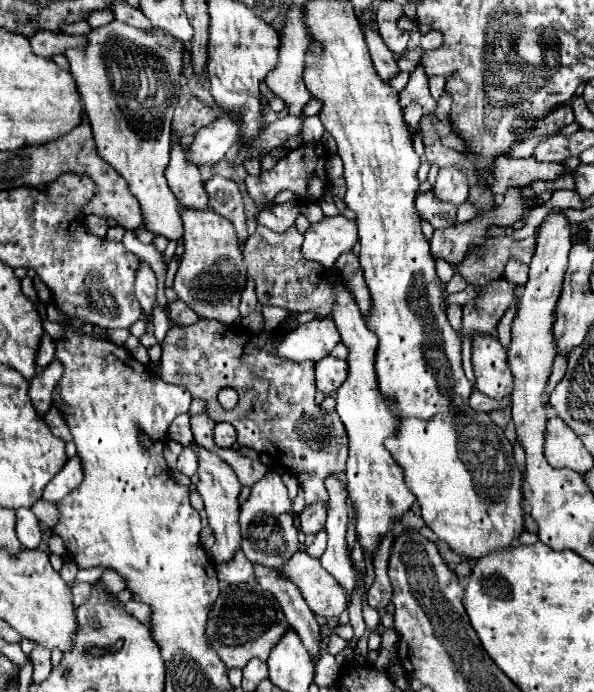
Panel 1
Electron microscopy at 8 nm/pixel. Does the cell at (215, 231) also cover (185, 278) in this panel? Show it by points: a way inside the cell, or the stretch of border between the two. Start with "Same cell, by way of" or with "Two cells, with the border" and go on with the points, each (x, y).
Same cell, by way of (207, 240)

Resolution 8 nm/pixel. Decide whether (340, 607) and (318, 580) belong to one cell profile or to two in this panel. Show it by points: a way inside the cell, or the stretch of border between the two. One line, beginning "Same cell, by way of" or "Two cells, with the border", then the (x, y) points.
Same cell, by way of (330, 590)

